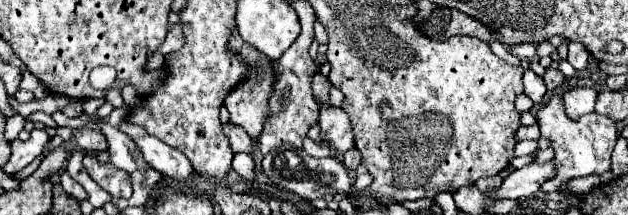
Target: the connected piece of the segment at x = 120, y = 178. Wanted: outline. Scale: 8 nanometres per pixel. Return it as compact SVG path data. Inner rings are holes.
M85 154L83 166L89 172L89 176L113 198L131 196L131 176L127 176L125 170L119 170L113 164L103 164L93 154Z

